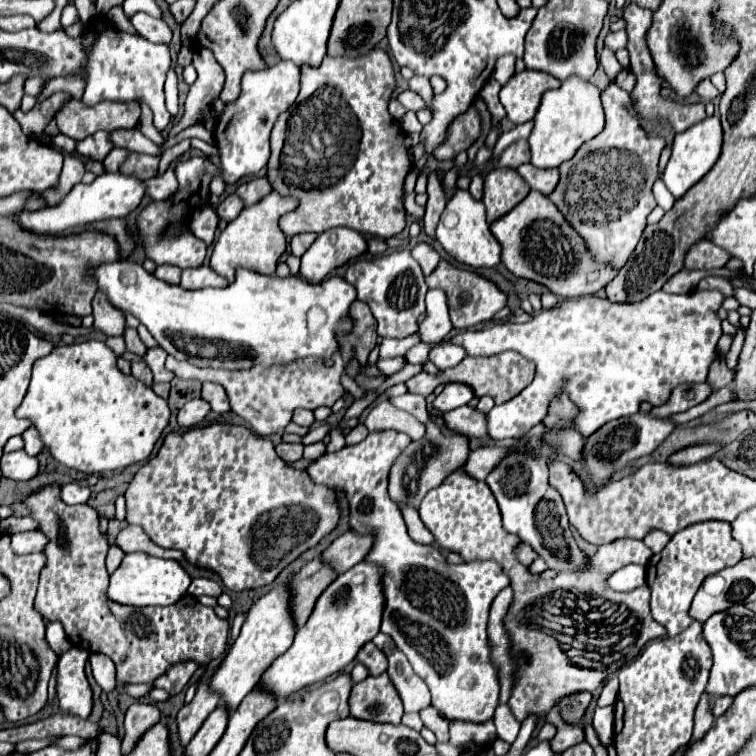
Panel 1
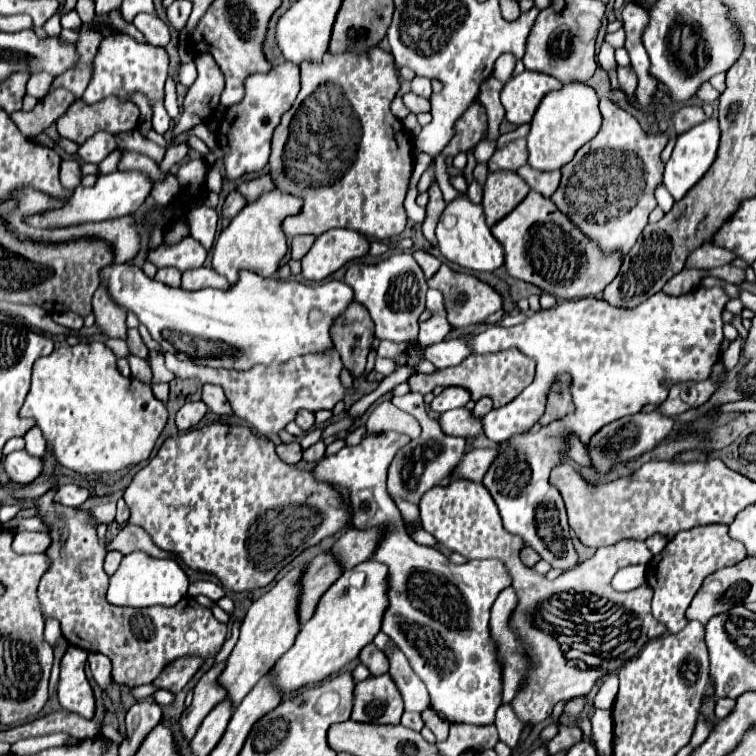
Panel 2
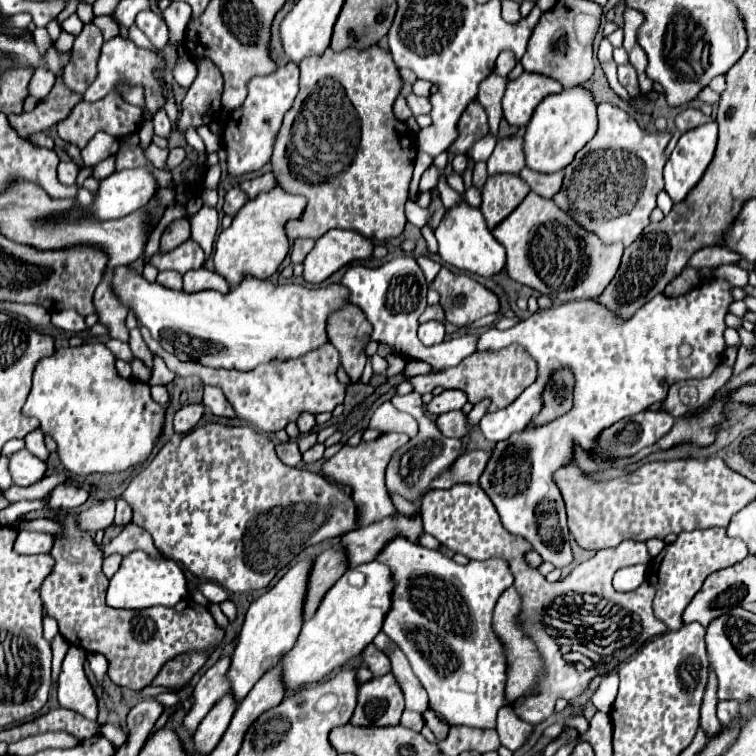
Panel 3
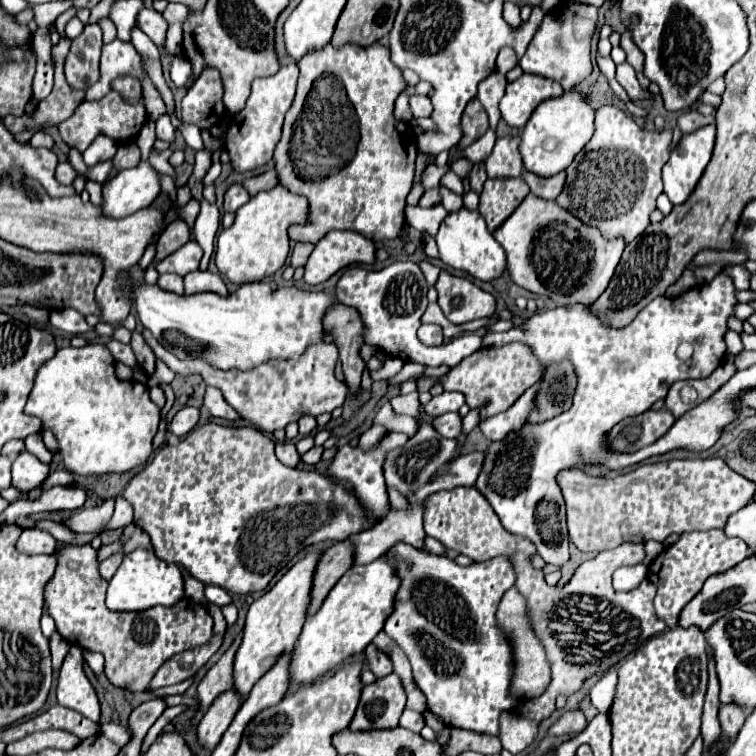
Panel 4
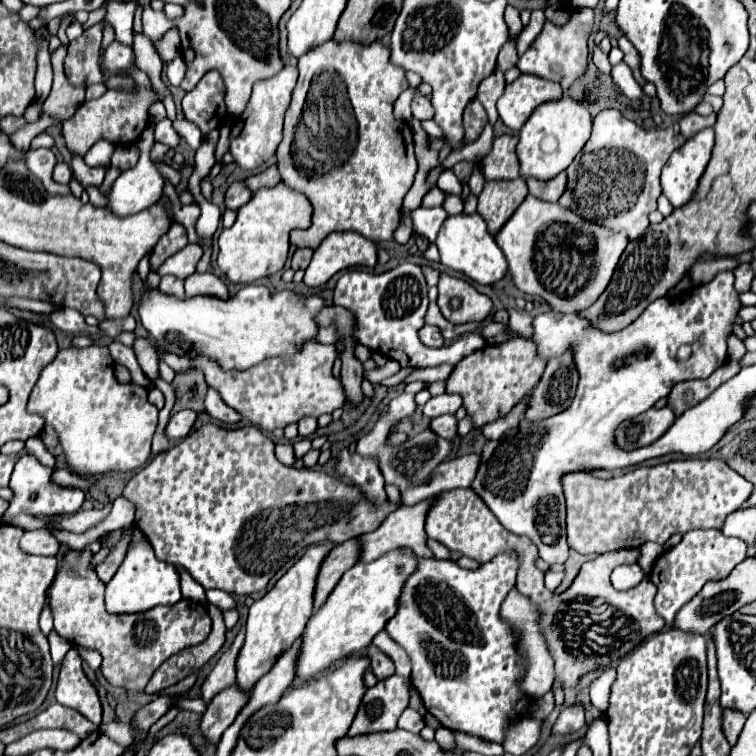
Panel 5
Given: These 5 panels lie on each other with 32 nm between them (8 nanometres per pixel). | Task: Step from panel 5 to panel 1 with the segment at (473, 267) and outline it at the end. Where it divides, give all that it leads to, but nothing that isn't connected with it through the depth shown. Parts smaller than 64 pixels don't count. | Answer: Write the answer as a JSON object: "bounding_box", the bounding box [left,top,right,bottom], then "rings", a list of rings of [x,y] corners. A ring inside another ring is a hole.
{"bounding_box":[436,190,500,268],"rings":[[[456,190],[454,198],[448,200],[436,228],[436,240],[440,242],[444,252],[460,264],[472,268],[496,268],[500,264],[500,244],[494,240],[488,228],[484,204],[476,202],[466,190]]]}

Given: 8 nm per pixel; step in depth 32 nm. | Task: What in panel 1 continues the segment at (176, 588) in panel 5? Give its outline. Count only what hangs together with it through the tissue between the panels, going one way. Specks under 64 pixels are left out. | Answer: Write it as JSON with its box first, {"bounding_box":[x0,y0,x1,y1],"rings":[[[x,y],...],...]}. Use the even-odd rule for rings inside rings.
{"bounding_box":[108,552,190,606],"rings":[[[132,552],[126,554],[118,570],[110,576],[108,586],[108,598],[116,604],[128,604],[128,606],[172,606],[176,604],[188,590],[190,576],[176,560],[162,560],[154,558],[144,552]]]}

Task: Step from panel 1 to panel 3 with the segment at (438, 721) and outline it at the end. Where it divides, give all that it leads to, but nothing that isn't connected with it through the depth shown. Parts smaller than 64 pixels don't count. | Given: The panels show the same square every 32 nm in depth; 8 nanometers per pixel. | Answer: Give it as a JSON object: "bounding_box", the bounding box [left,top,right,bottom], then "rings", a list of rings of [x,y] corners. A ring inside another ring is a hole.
{"bounding_box":[424,710,448,740],"rings":[[[426,710],[424,712],[424,720],[426,720],[426,724],[428,724],[428,728],[436,734],[436,738],[438,740],[444,740],[446,738],[446,734],[448,734],[448,724],[444,724],[438,716],[434,716],[434,712],[432,710]]]}

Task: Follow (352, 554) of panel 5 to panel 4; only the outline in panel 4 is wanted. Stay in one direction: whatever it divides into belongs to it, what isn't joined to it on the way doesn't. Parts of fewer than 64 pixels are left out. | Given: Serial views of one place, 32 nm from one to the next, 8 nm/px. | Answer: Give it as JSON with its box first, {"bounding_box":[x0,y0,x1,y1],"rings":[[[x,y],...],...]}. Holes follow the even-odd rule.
{"bounding_box":[310,542,352,616],"rings":[[[336,542],[328,548],[328,552],[322,554],[320,564],[314,574],[314,586],[312,586],[312,602],[310,602],[310,614],[314,616],[324,602],[324,596],[332,590],[332,584],[340,580],[340,576],[352,566],[352,544]]]}

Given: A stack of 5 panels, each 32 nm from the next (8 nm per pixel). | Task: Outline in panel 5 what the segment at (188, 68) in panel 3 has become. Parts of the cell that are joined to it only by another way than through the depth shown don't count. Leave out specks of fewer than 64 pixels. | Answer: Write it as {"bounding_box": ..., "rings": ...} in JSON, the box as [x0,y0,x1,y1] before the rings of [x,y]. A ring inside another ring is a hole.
{"bounding_box":[167,56,186,86],"rings":[[[181,56],[176,57],[167,69],[167,75],[169,82],[174,86],[179,86],[186,73],[186,66]]]}

